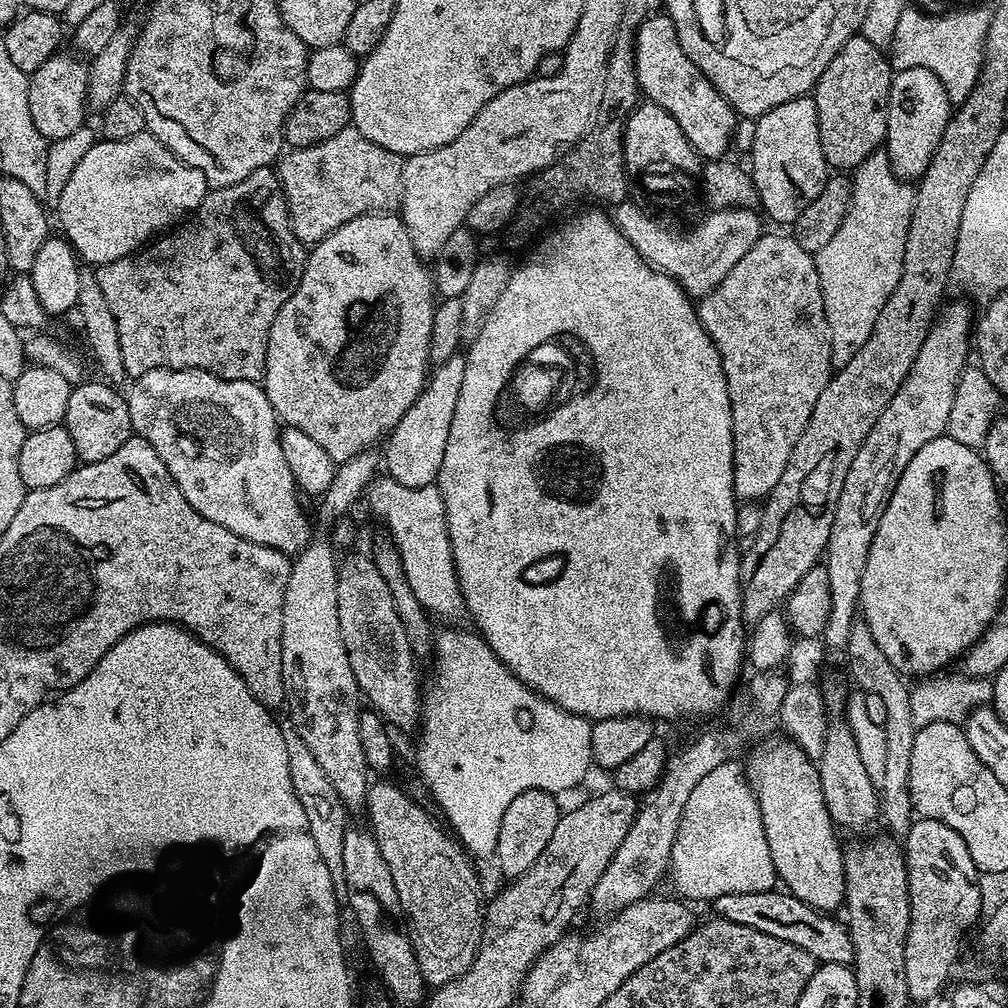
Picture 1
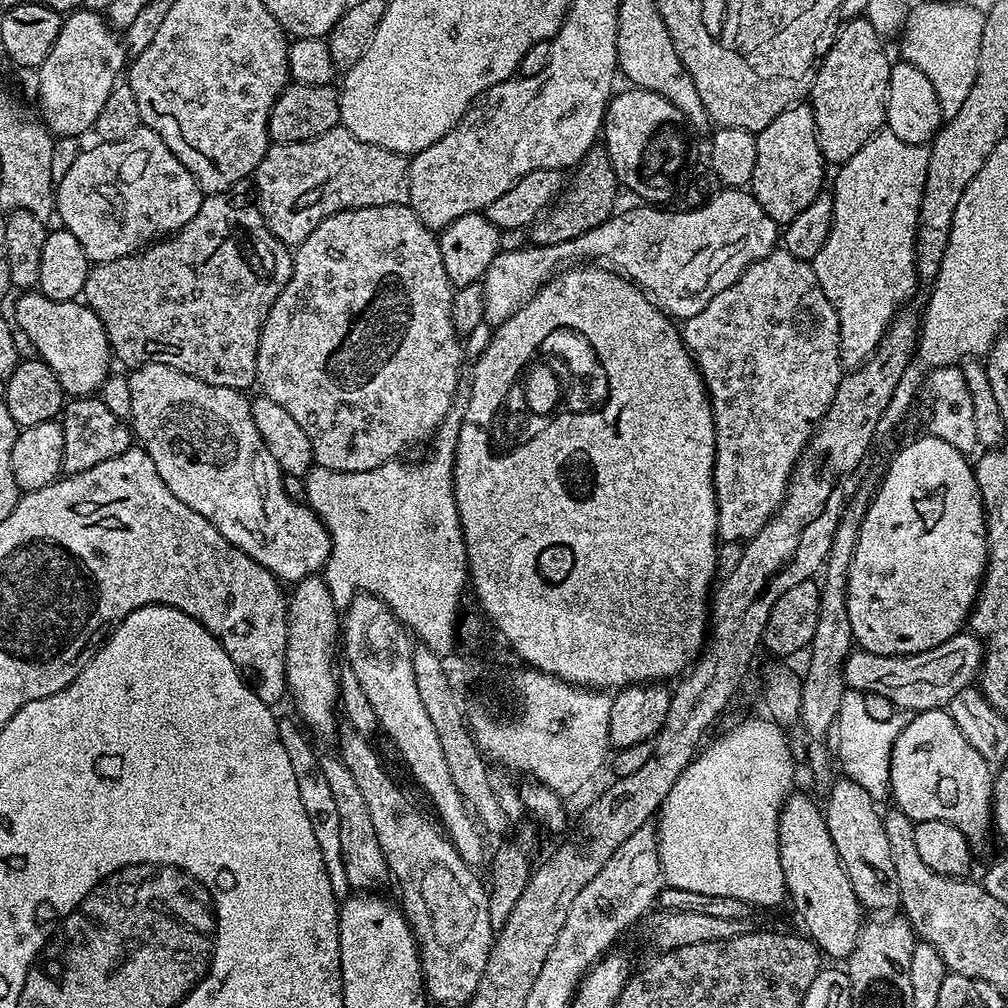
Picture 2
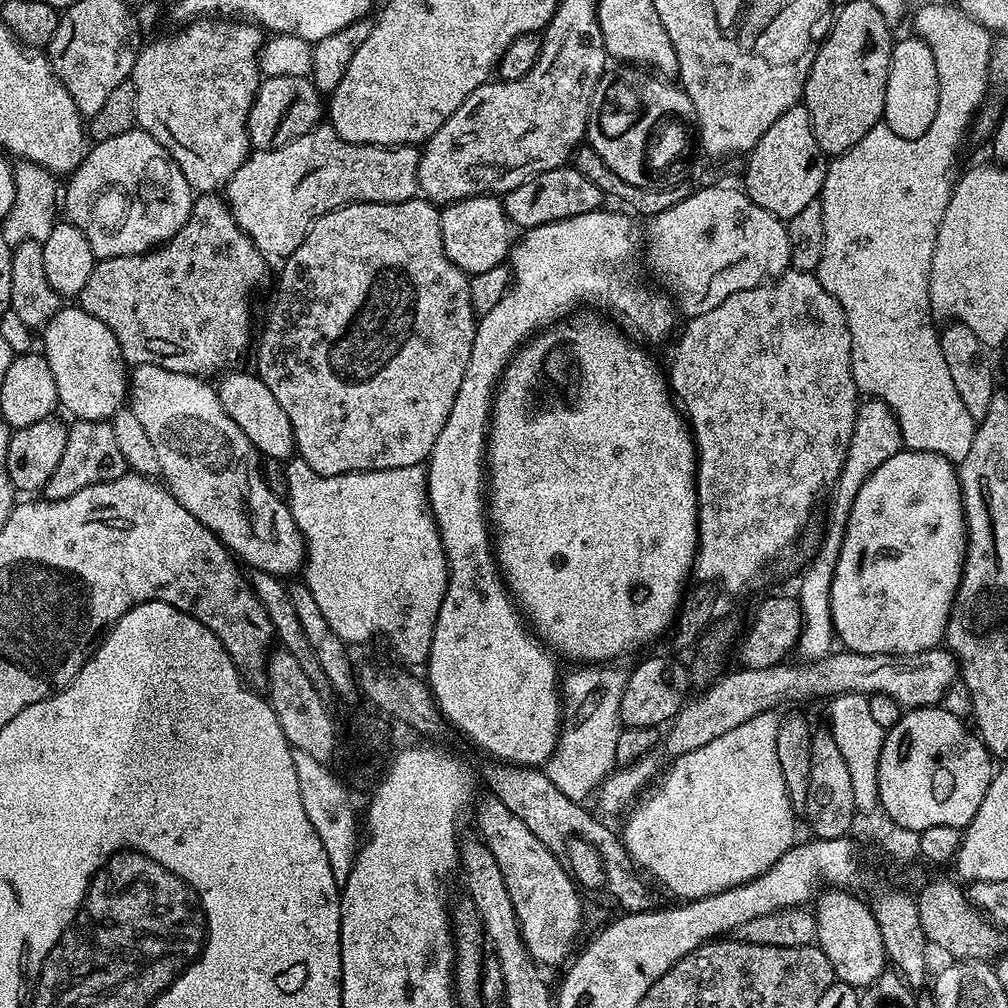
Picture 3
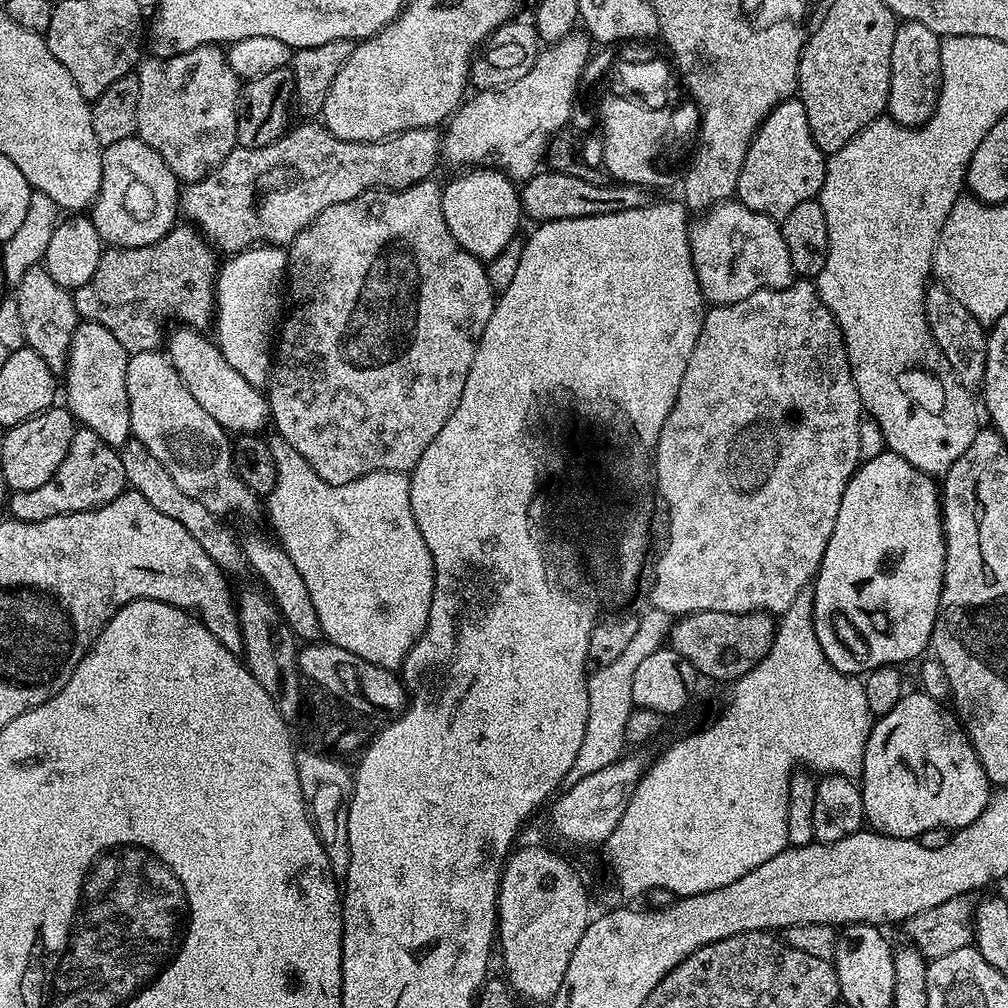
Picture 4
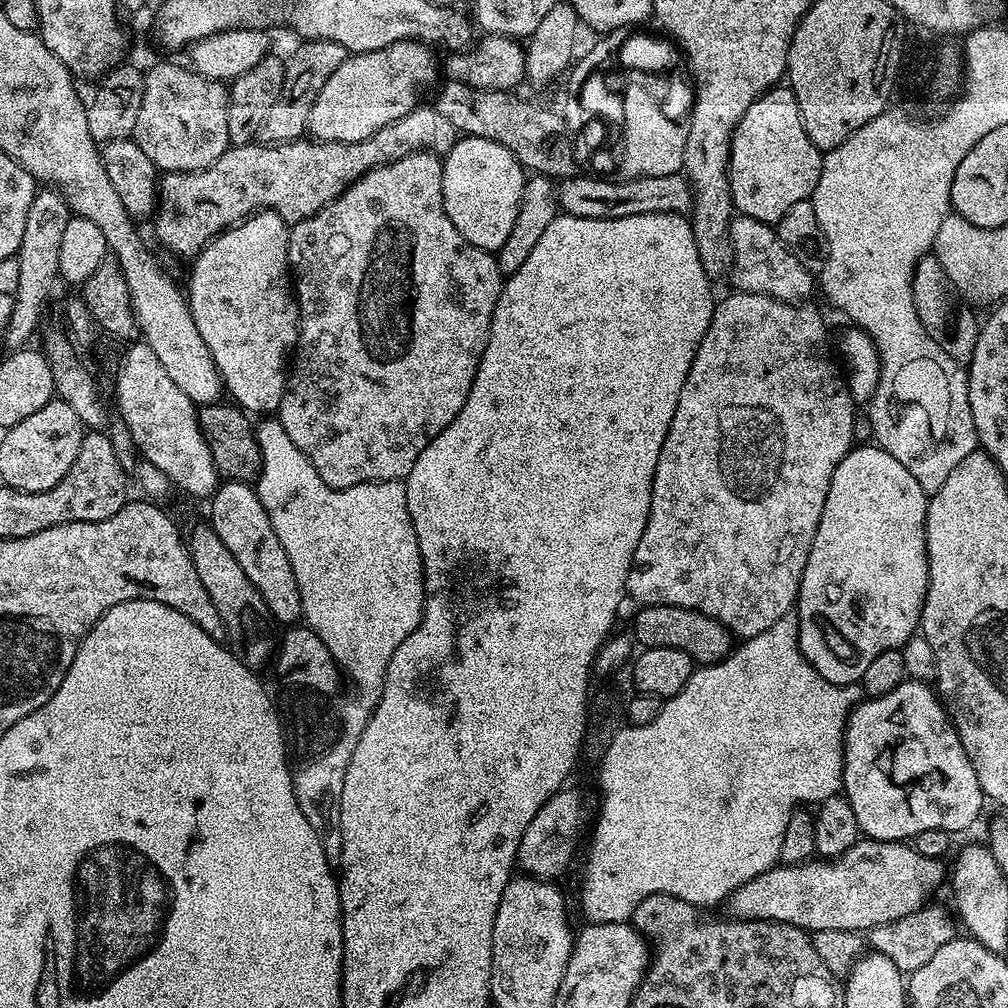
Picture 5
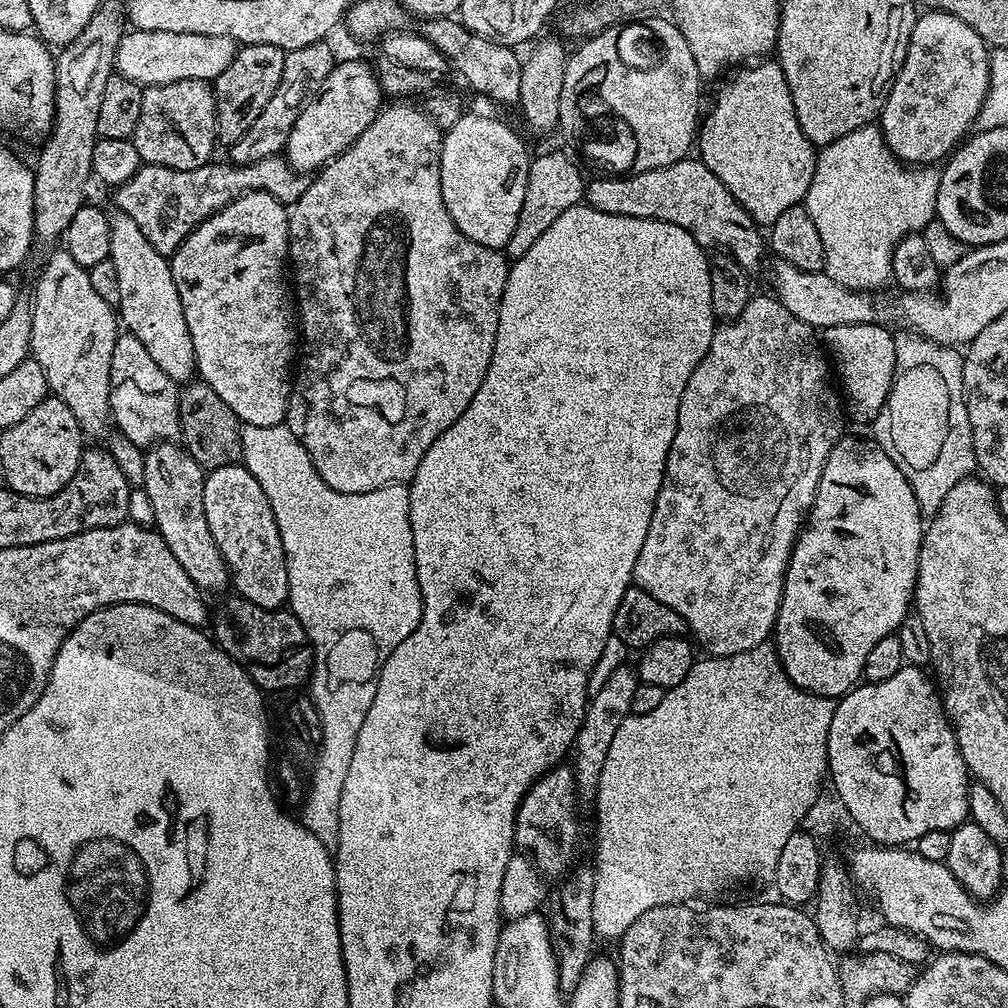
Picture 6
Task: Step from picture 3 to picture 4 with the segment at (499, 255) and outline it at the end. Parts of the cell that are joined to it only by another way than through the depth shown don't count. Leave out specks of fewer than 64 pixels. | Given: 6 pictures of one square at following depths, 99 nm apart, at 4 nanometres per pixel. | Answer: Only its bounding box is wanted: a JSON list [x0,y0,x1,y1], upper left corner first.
[440,166,522,261]

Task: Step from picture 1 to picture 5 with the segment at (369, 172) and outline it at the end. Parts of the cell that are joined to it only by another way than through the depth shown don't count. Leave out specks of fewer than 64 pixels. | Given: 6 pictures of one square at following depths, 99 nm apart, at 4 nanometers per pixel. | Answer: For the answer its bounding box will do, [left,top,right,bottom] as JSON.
[154,106,458,258]

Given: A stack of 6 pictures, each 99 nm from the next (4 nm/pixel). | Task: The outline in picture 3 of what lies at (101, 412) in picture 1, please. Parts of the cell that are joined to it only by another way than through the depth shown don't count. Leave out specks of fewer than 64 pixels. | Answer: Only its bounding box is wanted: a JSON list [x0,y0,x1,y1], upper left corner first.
[42,419,129,500]

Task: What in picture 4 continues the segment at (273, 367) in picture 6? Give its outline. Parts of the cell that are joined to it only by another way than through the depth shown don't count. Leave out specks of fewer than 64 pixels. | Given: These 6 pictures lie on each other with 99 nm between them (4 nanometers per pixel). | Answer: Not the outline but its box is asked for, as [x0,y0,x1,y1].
[214,244,288,389]

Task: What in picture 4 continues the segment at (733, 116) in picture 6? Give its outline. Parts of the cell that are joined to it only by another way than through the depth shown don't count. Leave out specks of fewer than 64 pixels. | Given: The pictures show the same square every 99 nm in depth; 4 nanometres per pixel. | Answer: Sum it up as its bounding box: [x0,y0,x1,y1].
[735,98,826,222]

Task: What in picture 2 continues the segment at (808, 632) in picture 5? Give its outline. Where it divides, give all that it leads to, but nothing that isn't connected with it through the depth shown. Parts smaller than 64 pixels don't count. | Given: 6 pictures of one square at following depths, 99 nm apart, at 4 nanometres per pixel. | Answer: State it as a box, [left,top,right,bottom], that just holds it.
[848,434,988,655]

